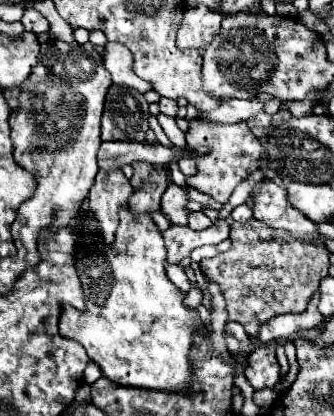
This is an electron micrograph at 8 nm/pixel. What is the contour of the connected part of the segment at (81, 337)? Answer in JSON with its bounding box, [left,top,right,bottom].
[59,211,207,395]

